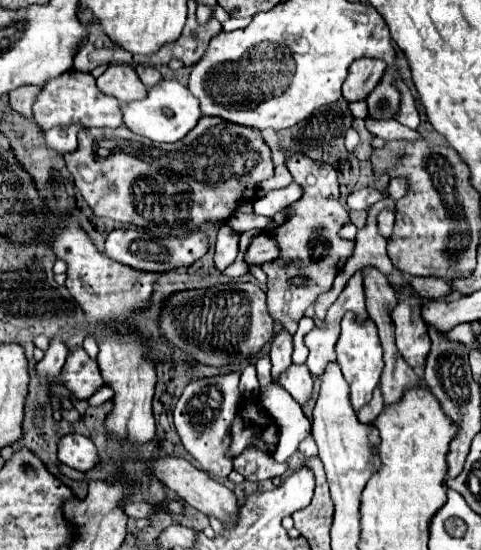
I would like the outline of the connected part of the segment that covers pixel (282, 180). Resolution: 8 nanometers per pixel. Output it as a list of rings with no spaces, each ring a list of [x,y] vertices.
[[[278,165],[274,177],[268,179],[268,181],[264,181],[264,183],[260,183],[260,187],[258,187],[258,197],[264,197],[266,191],[270,191],[270,189],[282,189],[282,187],[288,187],[290,183],[292,183],[292,177],[290,177],[286,165]]]

